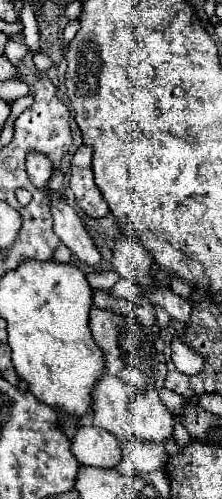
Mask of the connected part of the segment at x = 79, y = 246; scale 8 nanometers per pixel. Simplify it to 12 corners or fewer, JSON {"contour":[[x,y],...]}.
{"contour":[[65,198],[51,202],[53,230],[81,262],[97,268],[101,254]]}

